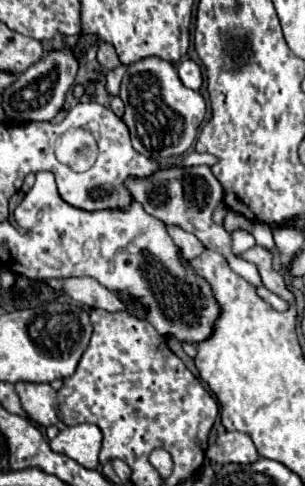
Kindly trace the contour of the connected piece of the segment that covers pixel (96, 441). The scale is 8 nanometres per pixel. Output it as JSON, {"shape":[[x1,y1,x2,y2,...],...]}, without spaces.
{"shape":[[82,423,60,431,50,441,50,447,54,453,64,453,86,469,96,469,100,465,98,463,100,443,102,443,102,431,96,425]]}

